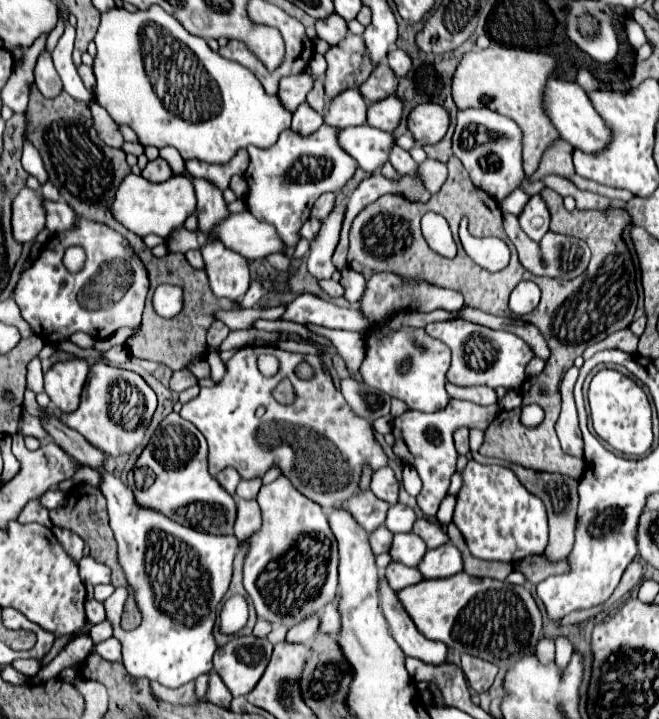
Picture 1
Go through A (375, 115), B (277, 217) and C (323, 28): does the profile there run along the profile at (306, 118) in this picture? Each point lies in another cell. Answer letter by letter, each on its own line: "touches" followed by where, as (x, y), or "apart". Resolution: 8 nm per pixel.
A: apart
B: touches (302, 134)
C: apart

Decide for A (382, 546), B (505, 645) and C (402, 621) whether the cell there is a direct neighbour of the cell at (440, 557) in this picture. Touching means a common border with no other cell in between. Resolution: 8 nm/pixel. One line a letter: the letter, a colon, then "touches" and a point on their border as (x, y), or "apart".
A: apart
B: touches (443, 577)
C: apart

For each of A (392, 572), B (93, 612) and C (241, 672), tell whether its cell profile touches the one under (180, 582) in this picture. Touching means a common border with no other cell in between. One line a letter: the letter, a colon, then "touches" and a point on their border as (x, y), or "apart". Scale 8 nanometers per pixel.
A: apart
B: touches (104, 611)
C: touches (212, 659)

